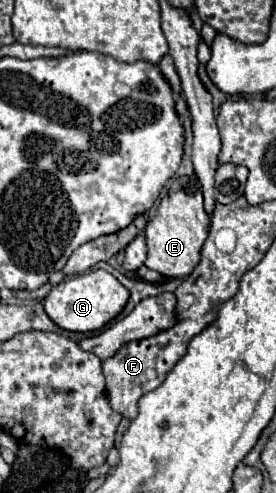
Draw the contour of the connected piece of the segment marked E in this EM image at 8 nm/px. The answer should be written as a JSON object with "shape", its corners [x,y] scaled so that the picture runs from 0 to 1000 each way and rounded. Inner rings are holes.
{"shape":[[[703,355],[638,363],[609,387],[601,400],[587,400],[565,436],[529,456],[529,493],[536,493],[536,525],[529,542],[572,550],[594,562],[674,562],[696,554],[696,546],[725,529],[732,497],[754,481],[754,456],[761,440],[739,428],[732,408],[732,383]]]}

